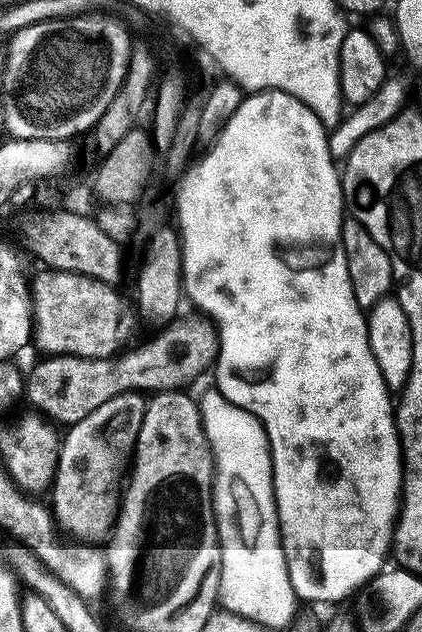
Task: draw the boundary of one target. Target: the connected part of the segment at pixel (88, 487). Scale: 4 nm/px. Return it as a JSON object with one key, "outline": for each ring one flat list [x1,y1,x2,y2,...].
{"outline":[[78,421,66,437,64,433,58,450,58,468,52,478,52,516,61,528,63,525,68,532,83,537,86,543,98,543,94,541,111,532,120,504,118,476,134,448,135,434,125,433,118,421,107,425,102,421]]}

